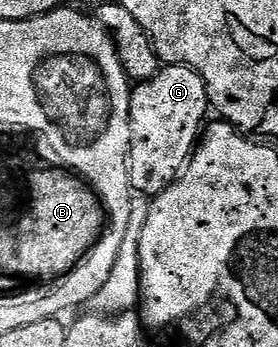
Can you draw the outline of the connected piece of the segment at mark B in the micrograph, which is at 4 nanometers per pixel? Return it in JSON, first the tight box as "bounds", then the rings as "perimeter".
{"bounds":[16,168,108,280],"perimeter":[[[57,168],[58,170],[38,170],[30,178],[30,198],[34,203],[30,206],[30,215],[22,222],[22,231],[18,234],[19,246],[16,247],[17,257],[20,259],[20,270],[26,274],[31,274],[32,277],[38,278],[34,280],[53,280],[55,278],[62,277],[63,274],[66,274],[72,269],[78,261],[80,261],[83,256],[92,249],[92,247],[98,243],[99,238],[102,237],[107,225],[108,225],[108,215],[106,212],[105,206],[102,204],[102,199],[99,198],[97,192],[94,191],[94,187],[86,181],[85,178],[79,176],[77,173],[71,172],[66,168]]]}

